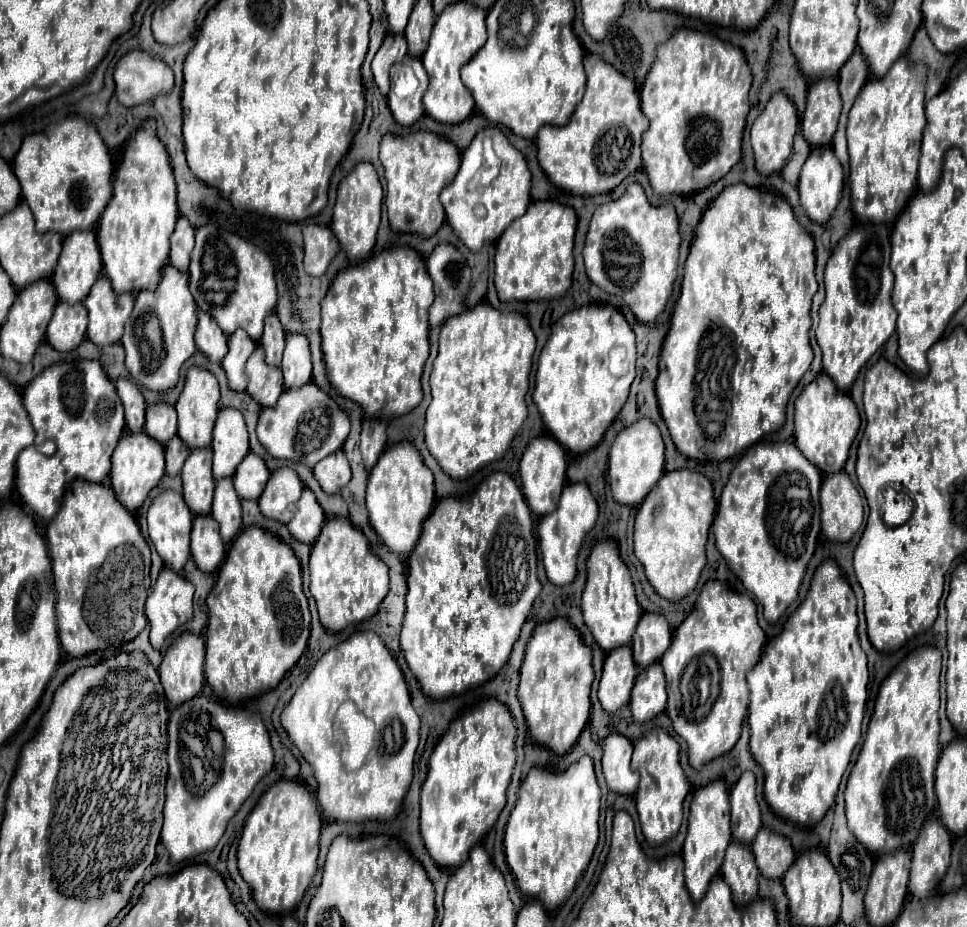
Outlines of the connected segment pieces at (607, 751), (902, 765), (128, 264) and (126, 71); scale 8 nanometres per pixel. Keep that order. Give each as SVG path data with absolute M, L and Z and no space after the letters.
M610 734L604 740L604 758L602 770L606 784L616 794L632 796L638 790L638 774L630 770L632 742L622 734Z
M924 646L906 656L884 680L880 686L874 714L868 726L868 736L862 744L854 770L846 786L846 816L848 828L854 832L854 838L874 854L894 852L898 848L912 846L918 838L922 824L934 810L934 770L940 756L938 744L938 708L940 708L940 662L942 654L934 646Z
M146 120L144 126L130 138L130 142L124 148L122 164L118 166L116 176L114 176L112 200L108 202L98 222L98 244L100 244L100 252L104 260L104 272L110 278L116 296L122 296L126 292L138 294L142 292L142 288L156 288L158 280L162 278L162 268L168 264L170 236L180 216L178 206L176 206L176 184L172 176L174 172L170 168L166 148L160 144L154 132L154 120Z
M128 52L114 70L116 98L124 106L138 106L174 88L172 68L158 56Z

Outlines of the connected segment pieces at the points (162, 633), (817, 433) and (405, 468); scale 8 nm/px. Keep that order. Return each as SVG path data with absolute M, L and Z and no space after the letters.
M162 568L158 582L154 586L154 590L150 592L148 600L146 600L146 616L150 620L150 642L152 648L160 650L164 640L180 626L186 624L188 620L194 618L194 584L188 582L182 574L176 574L170 568Z
M820 372L796 398L794 424L796 446L814 466L818 466L824 474L836 474L844 470L850 446L860 428L860 414L852 398L846 392L838 390L830 376L826 376L826 372Z
M400 442L382 452L378 464L374 464L368 476L366 508L370 514L370 524L390 552L402 558L410 556L418 536L422 534L422 524L434 508L434 498L434 476L414 444Z

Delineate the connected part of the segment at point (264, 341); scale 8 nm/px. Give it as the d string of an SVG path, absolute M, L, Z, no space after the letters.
M270 314L264 322L264 334L260 338L260 346L264 350L264 358L272 366L280 366L282 352L284 352L284 330L276 314Z

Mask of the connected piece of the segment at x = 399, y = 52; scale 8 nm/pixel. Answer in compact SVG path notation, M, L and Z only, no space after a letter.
M388 34L380 46L380 50L376 52L374 60L372 60L372 72L374 72L374 80L378 84L378 90L382 96L386 96L386 92L390 90L390 66L398 60L402 60L402 56L408 54L406 48L406 40L402 34L394 36Z

